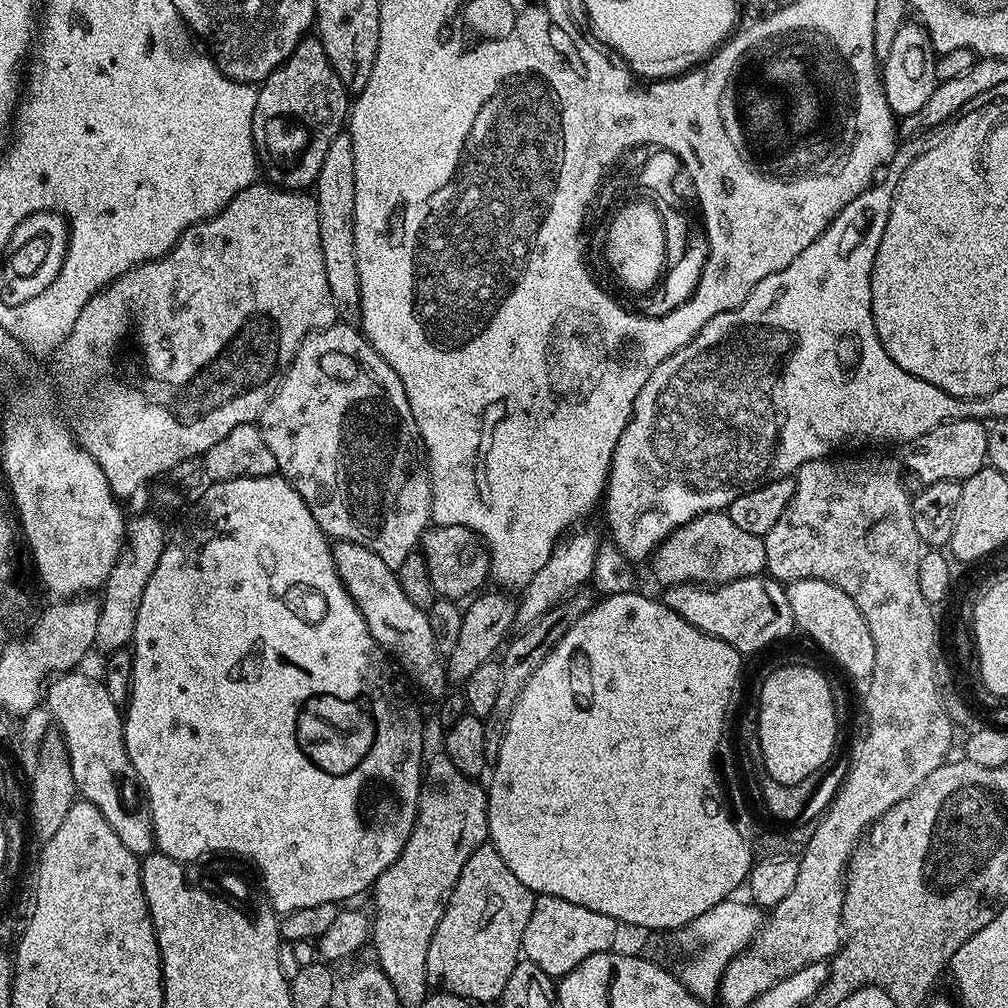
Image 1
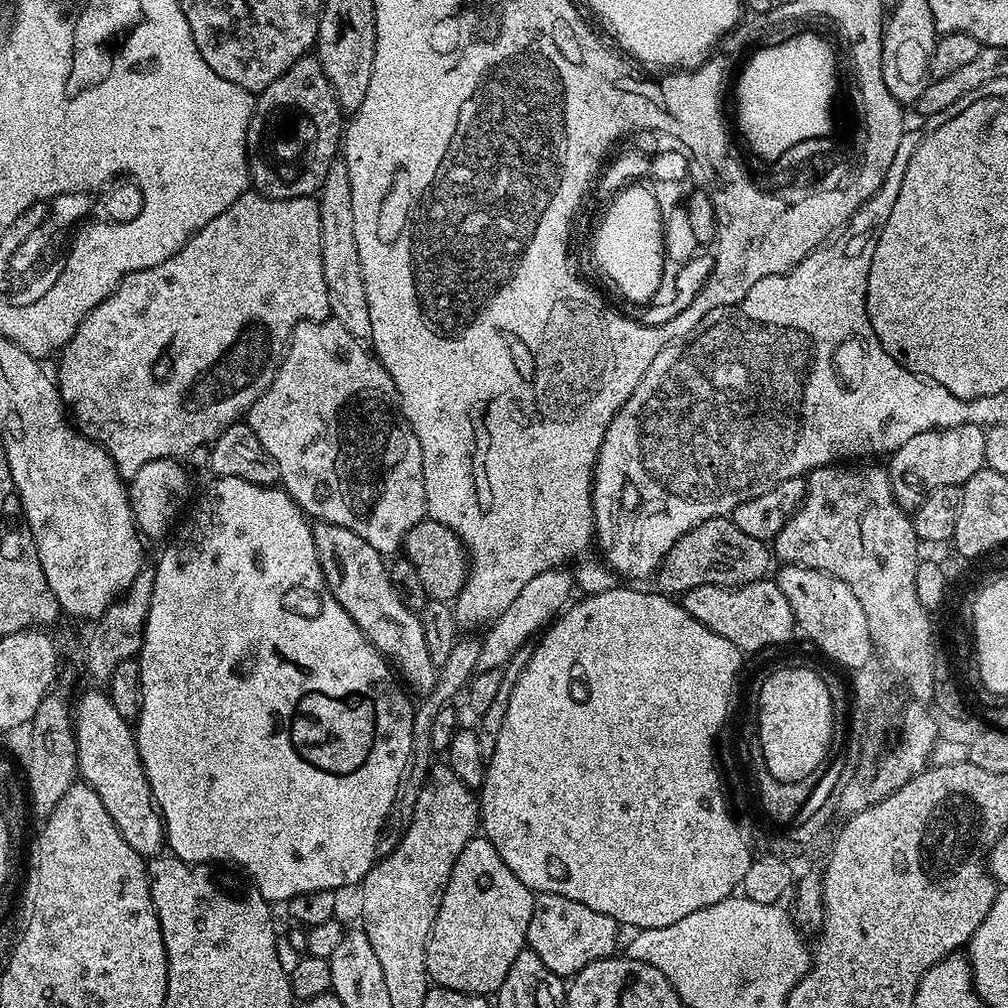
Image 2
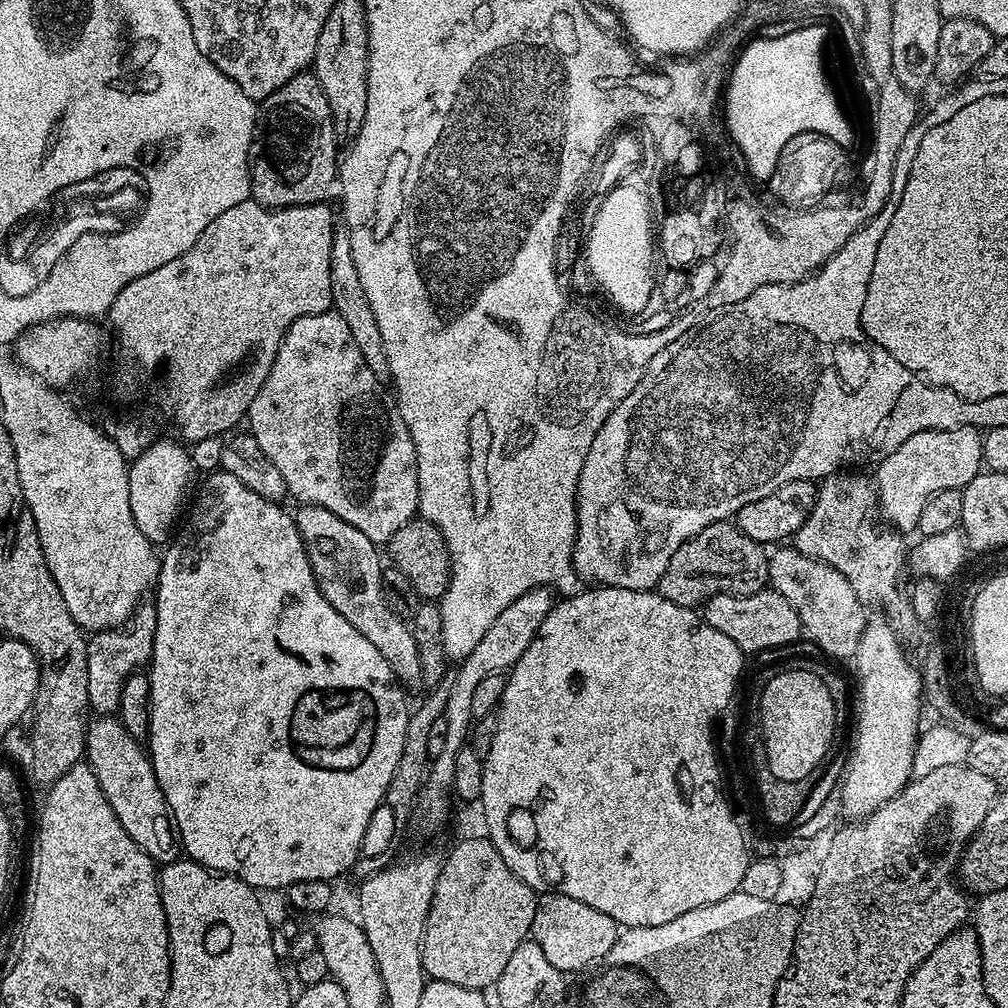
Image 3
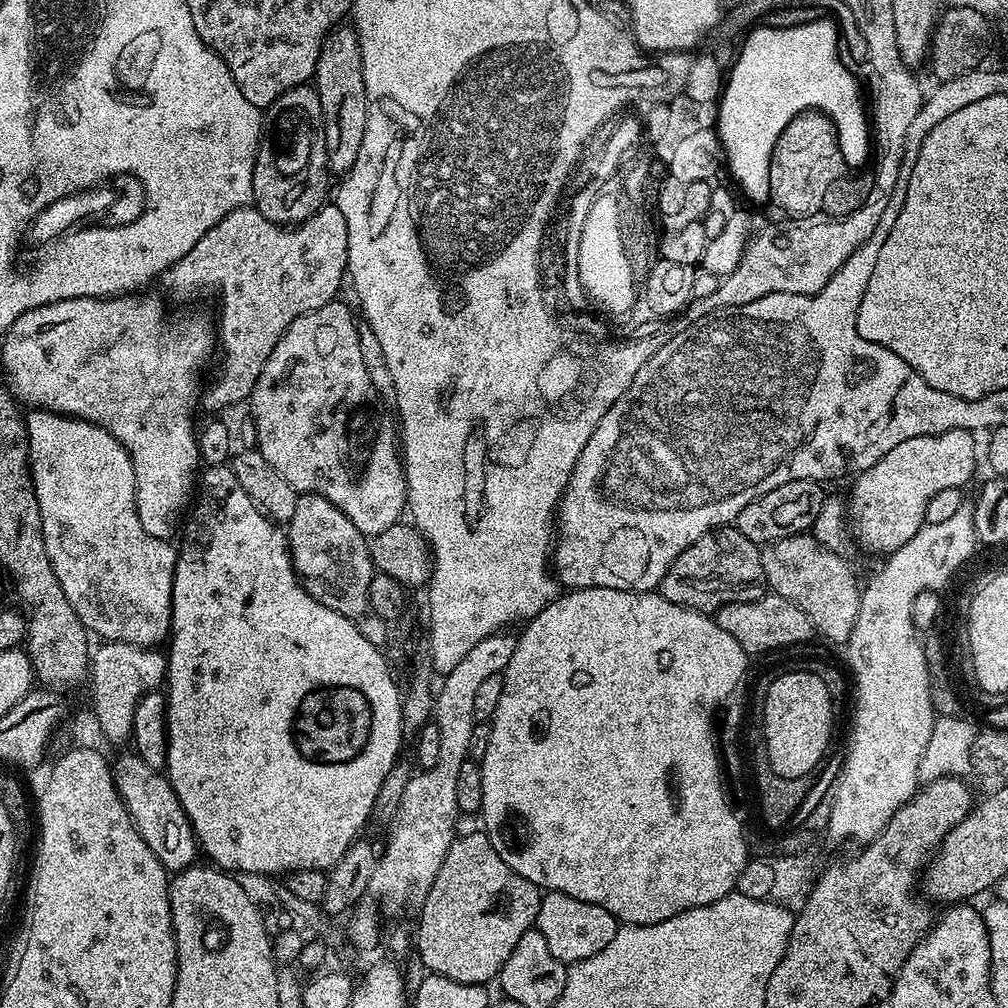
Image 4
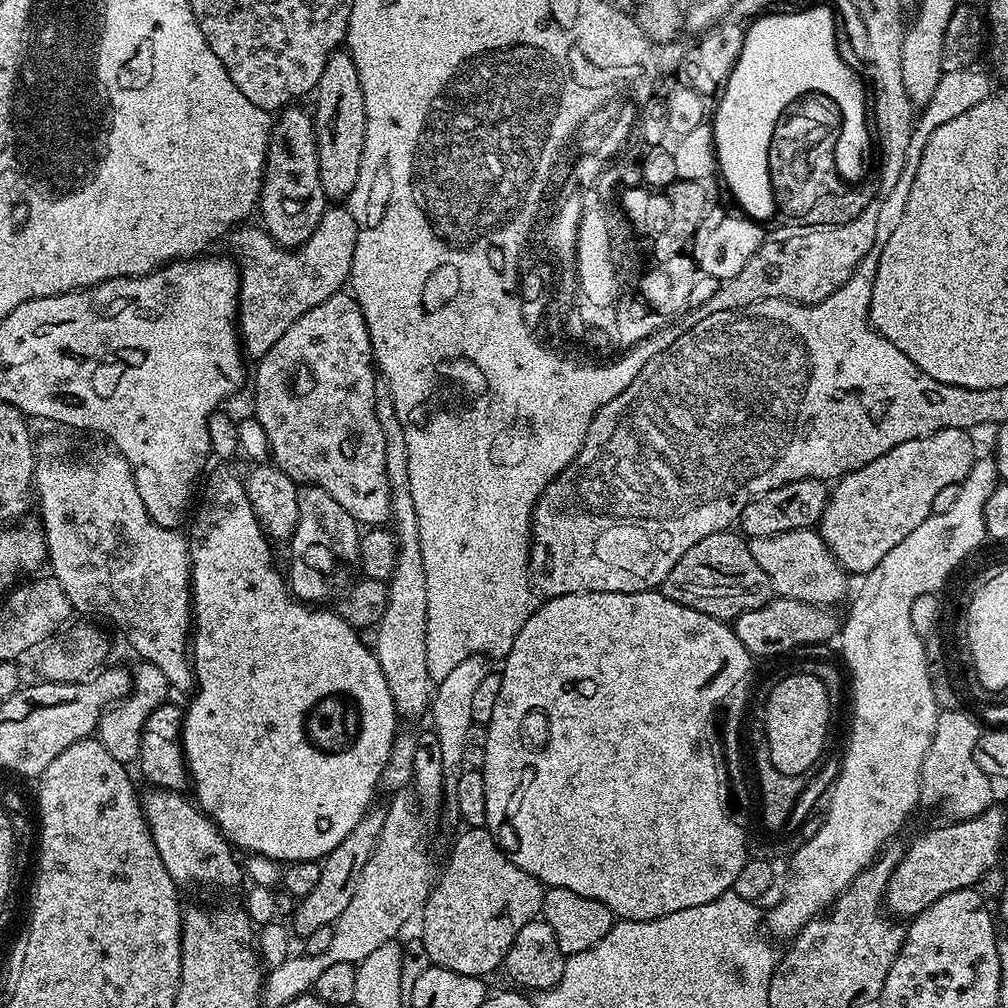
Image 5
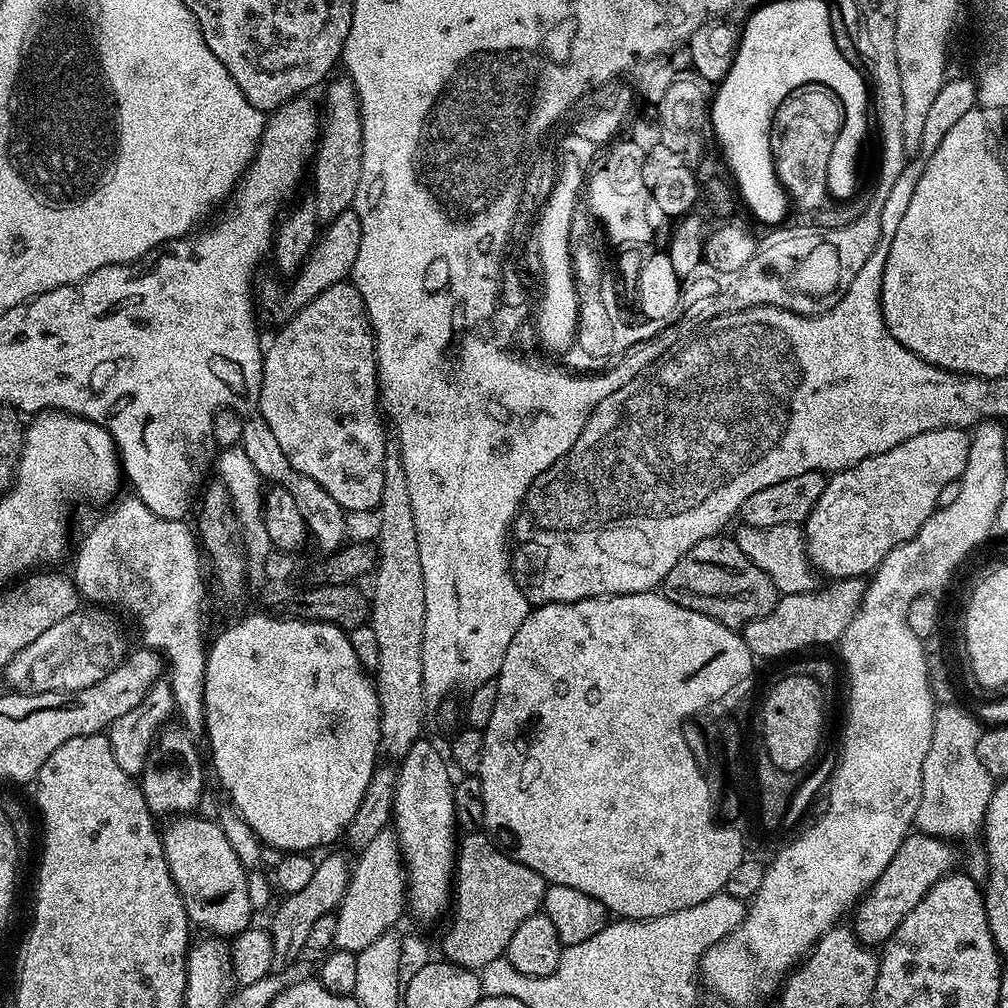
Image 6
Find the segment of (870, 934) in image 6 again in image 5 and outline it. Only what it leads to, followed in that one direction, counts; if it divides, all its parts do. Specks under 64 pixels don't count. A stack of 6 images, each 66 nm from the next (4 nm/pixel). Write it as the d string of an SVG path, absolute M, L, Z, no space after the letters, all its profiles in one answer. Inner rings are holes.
M999 806L987 810L972 820L944 822L941 828L932 828L916 836L903 849L890 882L884 891L884 907L893 917L917 916L926 906L938 902L942 894L960 888L976 886L982 874L995 869L1004 848L1004 812Z

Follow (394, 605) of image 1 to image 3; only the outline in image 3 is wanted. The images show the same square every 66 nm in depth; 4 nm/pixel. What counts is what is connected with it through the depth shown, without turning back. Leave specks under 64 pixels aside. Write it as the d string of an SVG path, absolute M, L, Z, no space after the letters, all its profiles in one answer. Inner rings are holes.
M301 505L295 511L294 519L304 542L304 549L307 550L321 599L333 606L354 630L358 630L358 634L373 643L374 648L391 666L401 688L412 694L424 686L424 669L412 629L407 621L390 610L384 600L384 562L379 547L362 531L342 521L342 518L325 507Z

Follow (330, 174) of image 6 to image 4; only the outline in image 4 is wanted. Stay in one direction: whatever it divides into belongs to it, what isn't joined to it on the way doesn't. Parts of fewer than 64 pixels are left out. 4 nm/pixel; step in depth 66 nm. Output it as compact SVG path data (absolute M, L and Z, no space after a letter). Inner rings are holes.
M337 26L324 39L318 54L314 87L322 102L324 129L326 130L326 158L329 173L347 174L362 150L362 134L366 134L366 82L362 78L362 50L355 27Z

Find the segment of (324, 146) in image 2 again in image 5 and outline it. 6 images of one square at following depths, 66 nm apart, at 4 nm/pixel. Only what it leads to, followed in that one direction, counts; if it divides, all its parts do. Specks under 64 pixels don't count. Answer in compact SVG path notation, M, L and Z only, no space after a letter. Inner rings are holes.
M289 106L275 117L272 133L268 139L268 153L264 159L264 179L260 181L258 213L264 221L262 227L271 236L272 241L289 250L301 248L310 234L322 222L326 207L326 197L322 190L322 178L318 178L318 146L316 145L316 125L311 111L304 106Z

